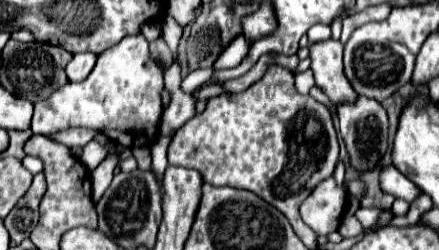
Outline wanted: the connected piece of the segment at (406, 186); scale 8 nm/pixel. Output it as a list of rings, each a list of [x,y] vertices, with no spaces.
[[[380,165],[380,189],[408,203],[414,201],[414,197],[420,193],[420,189],[392,165]]]

